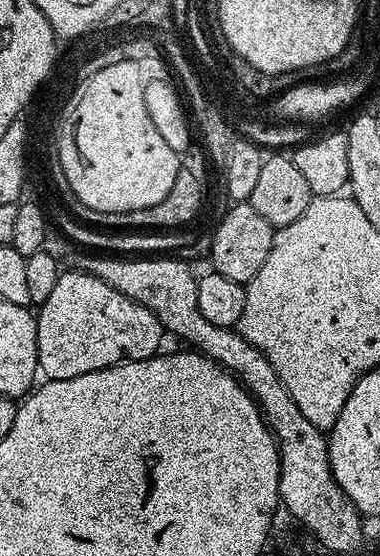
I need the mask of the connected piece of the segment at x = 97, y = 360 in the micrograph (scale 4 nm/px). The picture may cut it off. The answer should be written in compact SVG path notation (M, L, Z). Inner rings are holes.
M60 272L49 299L45 299L45 303L37 309L37 355L42 376L46 380L77 379L77 375L89 375L89 371L101 371L110 365L120 365L122 361L140 361L160 352L159 344L165 338L165 330L153 311L121 295L121 291L113 291L113 287L91 273L70 272Z

